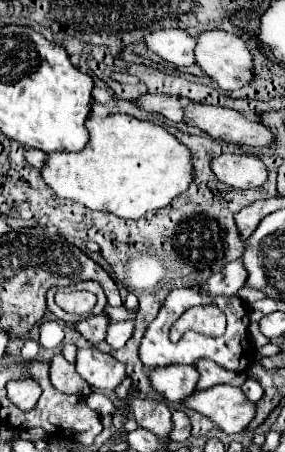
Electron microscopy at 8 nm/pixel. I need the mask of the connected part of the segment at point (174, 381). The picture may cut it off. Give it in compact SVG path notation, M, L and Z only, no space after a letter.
M182 364L156 368L150 372L150 382L160 394L164 394L166 400L182 404L186 402L188 394L196 392L198 370L194 366L182 366Z

